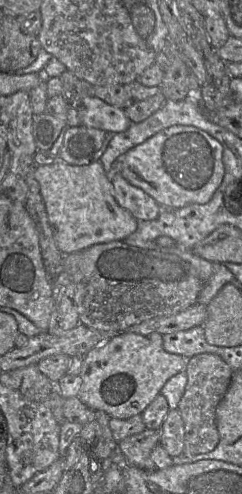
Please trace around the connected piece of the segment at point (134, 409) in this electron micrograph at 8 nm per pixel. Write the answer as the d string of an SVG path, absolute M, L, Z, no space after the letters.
M122 332L89 351L80 373L80 400L94 411L104 411L111 418L128 419L142 414L161 393L165 383L181 371L186 371L187 359L163 348L163 335L141 335Z

